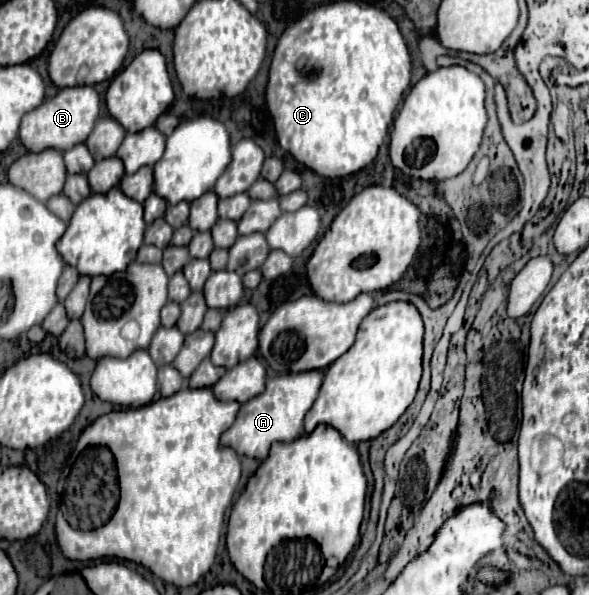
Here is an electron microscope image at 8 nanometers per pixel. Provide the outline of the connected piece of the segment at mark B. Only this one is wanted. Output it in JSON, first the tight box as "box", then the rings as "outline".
{"box":[20,86,100,152],"outline":[[[76,86],[76,88],[62,88],[54,98],[44,100],[40,108],[34,108],[24,116],[20,124],[20,140],[30,152],[40,152],[40,148],[56,148],[66,152],[68,148],[86,142],[88,134],[100,112],[100,98],[92,86]]]}

